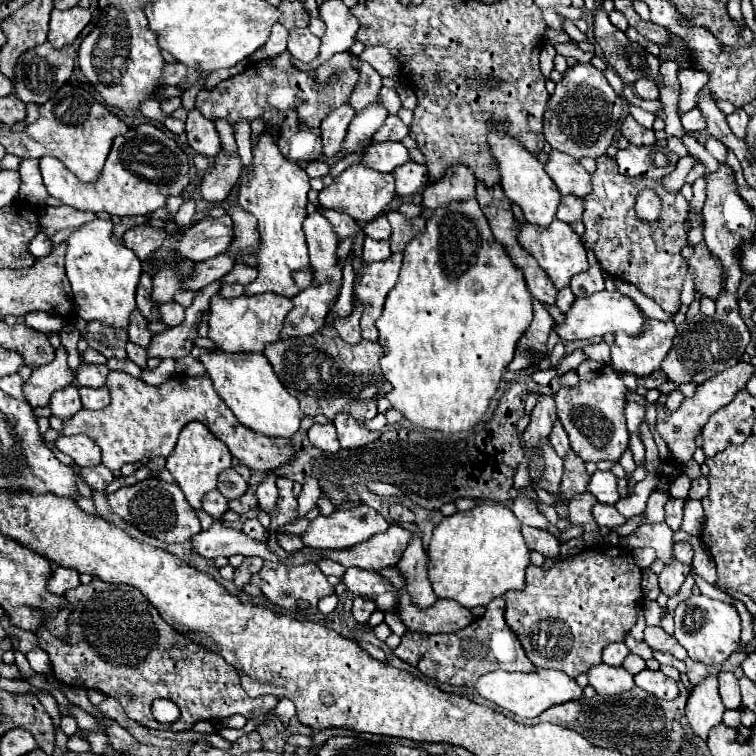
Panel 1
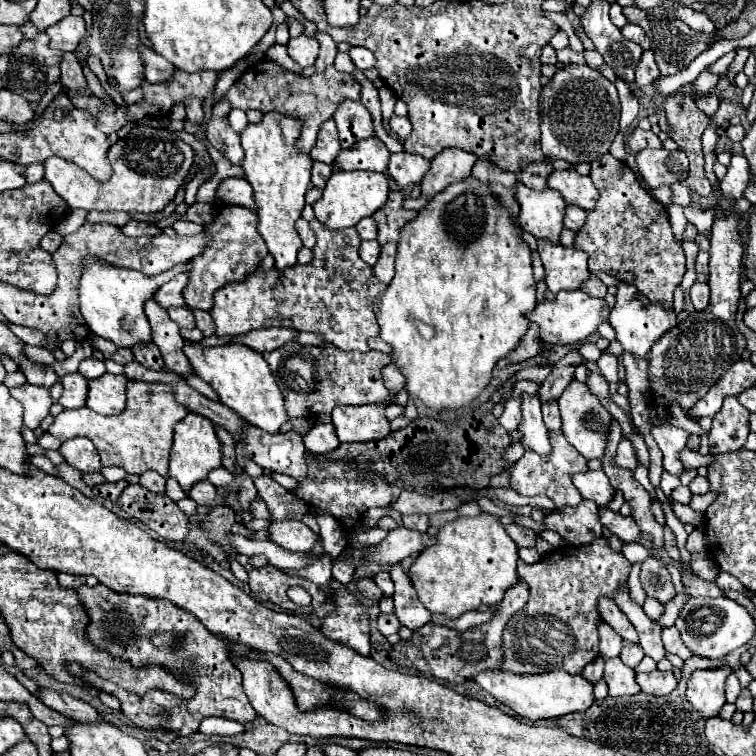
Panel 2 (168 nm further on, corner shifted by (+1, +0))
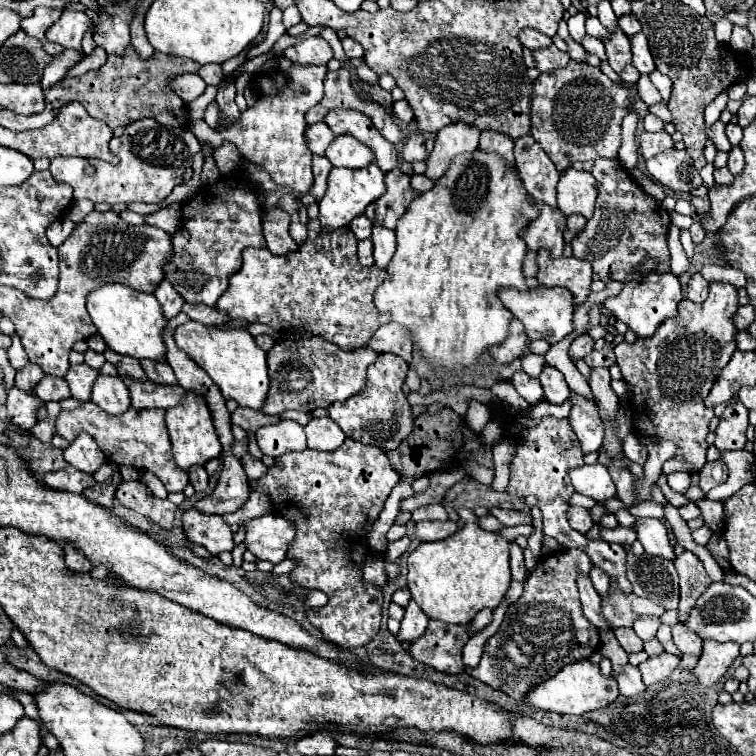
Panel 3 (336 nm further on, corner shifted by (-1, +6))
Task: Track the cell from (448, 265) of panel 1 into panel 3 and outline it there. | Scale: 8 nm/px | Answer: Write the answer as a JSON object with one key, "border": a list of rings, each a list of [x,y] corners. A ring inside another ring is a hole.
{"border":[[[476,149],[474,153],[462,153],[460,157],[454,157],[454,161],[450,163],[450,169],[446,175],[442,175],[434,187],[426,193],[422,193],[420,197],[416,197],[410,203],[410,209],[404,213],[404,217],[398,221],[396,225],[396,239],[398,239],[398,247],[396,253],[390,261],[390,265],[386,267],[388,275],[384,279],[384,283],[380,285],[380,289],[374,295],[376,307],[382,313],[392,313],[392,319],[396,323],[400,323],[402,327],[406,327],[408,331],[412,331],[414,335],[414,343],[422,349],[422,355],[436,367],[452,367],[452,369],[460,369],[466,365],[472,365],[476,361],[476,357],[486,351],[492,345],[500,345],[506,337],[508,337],[508,327],[512,321],[512,315],[508,313],[506,307],[502,307],[502,301],[498,299],[498,289],[500,287],[516,287],[516,289],[528,289],[528,285],[524,283],[524,275],[522,275],[522,261],[526,257],[526,243],[520,239],[520,231],[534,219],[538,217],[538,209],[534,205],[534,199],[528,195],[528,191],[524,189],[518,171],[512,165],[506,165],[506,161],[502,161],[502,157],[498,157],[498,153],[482,153],[480,149]]]}

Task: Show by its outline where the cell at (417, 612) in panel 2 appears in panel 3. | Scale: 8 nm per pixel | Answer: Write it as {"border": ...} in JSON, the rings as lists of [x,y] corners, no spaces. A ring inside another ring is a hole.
{"border":[[[410,601],[396,639],[400,643],[414,643],[418,637],[422,637],[422,633],[426,631],[426,625],[428,625],[428,617],[420,611],[418,605],[414,605],[414,601]]]}

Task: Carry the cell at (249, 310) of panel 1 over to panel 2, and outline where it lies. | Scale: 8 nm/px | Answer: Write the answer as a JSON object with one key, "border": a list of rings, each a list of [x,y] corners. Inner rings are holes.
{"border":[[[318,219],[310,221],[310,227],[316,231],[318,243],[314,247],[314,261],[308,265],[296,263],[294,267],[286,269],[284,273],[278,271],[256,271],[248,275],[242,283],[230,283],[228,287],[222,287],[214,295],[214,307],[210,309],[210,315],[216,323],[216,335],[240,335],[262,327],[281,326],[300,329],[300,331],[312,331],[322,333],[328,343],[334,343],[342,351],[368,351],[368,337],[378,335],[378,323],[374,315],[374,301],[386,291],[386,285],[382,285],[374,273],[372,267],[366,265],[360,255],[360,235],[356,235],[356,229],[326,229]]]}

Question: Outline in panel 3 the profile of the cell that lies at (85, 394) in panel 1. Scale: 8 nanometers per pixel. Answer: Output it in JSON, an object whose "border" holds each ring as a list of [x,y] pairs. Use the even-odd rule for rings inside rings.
{"border":[[[100,375],[92,389],[92,403],[96,403],[108,415],[120,415],[130,409],[130,393],[120,377]]]}

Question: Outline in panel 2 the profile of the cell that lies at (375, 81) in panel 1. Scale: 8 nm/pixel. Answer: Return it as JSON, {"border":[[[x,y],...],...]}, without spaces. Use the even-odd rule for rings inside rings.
{"border":[[[362,101],[340,103],[332,119],[336,121],[342,149],[350,149],[356,141],[374,135],[372,115]]]}

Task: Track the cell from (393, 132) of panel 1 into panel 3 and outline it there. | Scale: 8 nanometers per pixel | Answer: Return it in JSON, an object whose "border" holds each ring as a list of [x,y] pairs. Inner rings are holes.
{"border":[[[406,99],[394,103],[394,115],[396,115],[400,121],[404,121],[404,123],[410,123],[410,121],[414,119],[414,113],[412,113],[412,109],[410,109],[410,105],[408,105]]]}

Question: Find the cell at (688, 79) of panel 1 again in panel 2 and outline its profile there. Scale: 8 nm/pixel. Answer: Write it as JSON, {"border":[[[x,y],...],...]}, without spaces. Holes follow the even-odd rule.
{"border":[[[732,51],[732,53],[728,53],[728,55],[724,55],[724,57],[720,59],[720,61],[716,61],[716,63],[712,63],[708,71],[710,71],[710,73],[714,73],[714,75],[718,75],[718,77],[720,77],[720,75],[726,75],[726,71],[728,71],[728,65],[732,63],[732,59],[734,59],[734,55],[736,55],[734,51]]]}

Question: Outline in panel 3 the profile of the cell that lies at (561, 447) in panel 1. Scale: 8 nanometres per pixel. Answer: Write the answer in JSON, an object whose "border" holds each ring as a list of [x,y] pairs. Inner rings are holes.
{"border":[[[544,365],[542,373],[540,373],[540,383],[544,387],[544,393],[546,393],[548,403],[562,403],[570,395],[570,389],[568,389],[566,381],[564,381],[562,373],[556,367]]]}

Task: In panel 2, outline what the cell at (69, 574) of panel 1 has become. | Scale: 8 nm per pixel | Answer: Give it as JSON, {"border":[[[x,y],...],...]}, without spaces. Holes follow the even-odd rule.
{"border":[[[58,573],[58,581],[60,581],[60,587],[64,587],[64,589],[78,589],[80,585],[86,583],[86,577],[68,575],[68,573]]]}

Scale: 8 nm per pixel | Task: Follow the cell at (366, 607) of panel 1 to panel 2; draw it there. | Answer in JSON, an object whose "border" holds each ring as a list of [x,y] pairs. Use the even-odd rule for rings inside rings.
{"border":[[[362,579],[362,581],[358,581],[358,591],[366,597],[366,599],[370,599],[370,601],[380,601],[384,595],[382,595],[382,591],[376,587],[376,583],[372,581],[372,579]]]}

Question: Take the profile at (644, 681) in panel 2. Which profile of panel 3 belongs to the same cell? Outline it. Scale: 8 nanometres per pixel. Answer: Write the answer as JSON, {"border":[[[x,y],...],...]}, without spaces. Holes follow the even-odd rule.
{"border":[[[660,653],[656,657],[648,657],[644,663],[638,665],[640,673],[642,673],[642,679],[646,685],[654,685],[658,681],[664,681],[674,669],[676,665],[680,663],[680,657],[676,655],[670,655],[670,653]]]}

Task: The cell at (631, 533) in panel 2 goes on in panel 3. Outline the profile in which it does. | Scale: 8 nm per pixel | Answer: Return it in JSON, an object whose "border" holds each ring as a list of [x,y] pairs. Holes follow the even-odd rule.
{"border":[[[638,519],[636,531],[638,531],[638,541],[644,545],[648,555],[658,555],[658,557],[664,557],[670,561],[676,559],[674,547],[670,545],[670,539],[668,539],[668,529],[662,521]]]}

